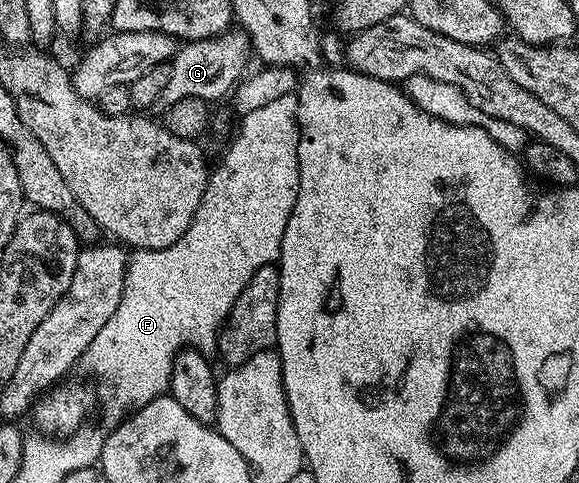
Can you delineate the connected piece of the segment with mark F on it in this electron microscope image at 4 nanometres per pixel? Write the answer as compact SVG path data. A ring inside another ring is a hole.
M296 94L270 101L263 105L263 109L244 115L240 122L241 128L230 141L221 164L212 168L209 184L187 233L167 249L138 250L130 258L119 309L115 309L111 321L99 329L95 341L91 341L81 354L80 370L97 378L95 395L99 407L101 403L105 410L106 428L116 427L127 413L146 407L151 400L160 399L168 392L171 369L178 353L186 349L216 352L217 334L228 319L239 293L247 289L247 281L251 281L261 267L276 264L281 258L283 233L299 193L301 130L297 127Z

